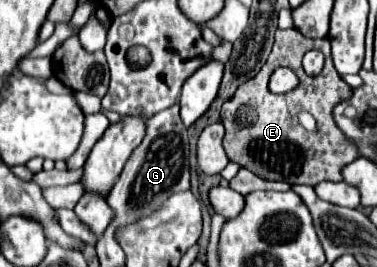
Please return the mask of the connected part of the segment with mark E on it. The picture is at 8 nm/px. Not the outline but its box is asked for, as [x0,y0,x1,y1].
[221,28,359,186]

